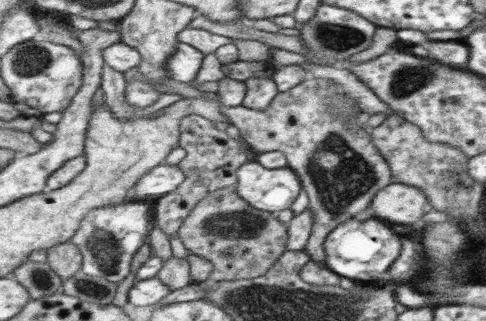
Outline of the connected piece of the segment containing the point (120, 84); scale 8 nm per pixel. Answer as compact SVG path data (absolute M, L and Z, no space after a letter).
M110 64L105 65L104 79L103 79L103 89L107 95L107 101L110 106L112 106L113 111L121 117L121 119L133 119L135 114L152 113L152 115L157 115L161 110L160 103L158 105L153 105L150 108L139 109L135 108L135 105L129 104L127 98L127 87L129 86L128 79L126 79L126 74L122 71L114 69Z

